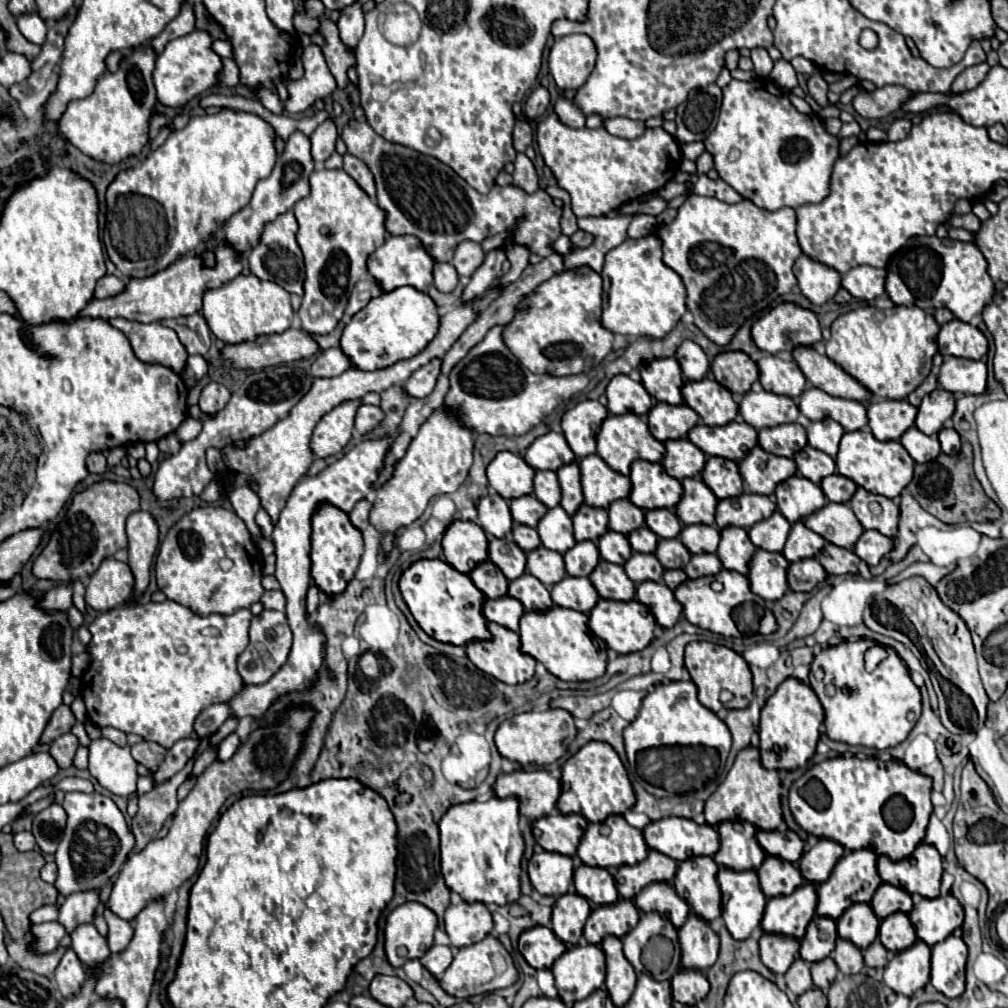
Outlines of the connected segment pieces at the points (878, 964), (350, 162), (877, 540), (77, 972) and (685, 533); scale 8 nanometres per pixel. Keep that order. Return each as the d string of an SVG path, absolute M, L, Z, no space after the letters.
M874 940L868 948L862 950L862 956L864 956L866 966L870 966L870 968L884 968L886 962L894 958L895 953L886 950L880 940Z
M344 154L344 170L358 182L358 186L370 196L376 198L376 186L374 186L374 178L372 172L368 170L368 166L364 162L360 162L356 156L352 154Z
M864 530L858 542L854 544L854 552L860 560L864 560L868 566L876 566L882 556L886 556L892 550L892 540L878 530Z
M68 948L56 968L56 986L60 990L60 996L64 1000L72 998L72 994L76 994L76 990L80 990L80 986L84 986L86 978L88 976L86 976L76 952L72 948Z
M684 526L680 532L680 542L692 552L716 552L720 542L720 532L714 526Z

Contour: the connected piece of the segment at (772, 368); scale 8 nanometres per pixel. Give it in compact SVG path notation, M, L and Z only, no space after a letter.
M764 356L756 364L760 372L758 382L762 384L764 390L774 394L784 394L790 398L802 394L806 378L796 362L786 362L778 356Z

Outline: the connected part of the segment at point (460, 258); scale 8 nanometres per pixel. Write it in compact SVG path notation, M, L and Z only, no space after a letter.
M462 242L454 254L454 268L460 276L472 276L484 262L486 252L482 250L482 244L478 242Z

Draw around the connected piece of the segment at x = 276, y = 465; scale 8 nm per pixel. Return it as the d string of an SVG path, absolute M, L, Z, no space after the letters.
M476 298L472 302L462 302L452 312L440 316L440 330L438 330L438 334L414 358L400 360L400 362L396 362L396 364L392 364L392 366L388 366L384 370L372 370L372 372L368 372L368 370L356 370L352 366L350 370L346 370L340 376L334 376L334 378L316 378L314 384L312 384L312 388L308 390L308 394L292 408L292 412L290 412L288 418L280 420L274 428L266 430L264 434L252 438L250 444L244 450L234 448L232 444L228 444L226 448L222 448L222 460L224 460L224 464L228 468L234 468L236 472L248 470L248 474L256 474L256 482L260 486L260 490L258 490L260 504L270 514L272 524L278 522L278 514L284 508L284 504L286 504L292 488L304 478L304 474L312 466L314 454L312 454L312 448L310 448L310 436L312 436L312 430L318 424L318 420L324 414L328 414L334 406L338 406L338 404L342 404L346 400L362 398L368 392L388 390L388 386L394 386L398 382L402 384L404 380L408 380L412 376L414 370L418 370L420 366L424 366L426 362L430 362L436 356L444 356L448 352L448 346L452 346L452 342L456 342L460 338L460 334L478 318L478 306L476 306L478 300L480 298Z

